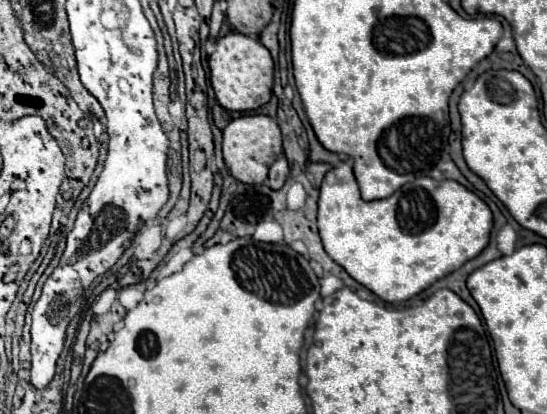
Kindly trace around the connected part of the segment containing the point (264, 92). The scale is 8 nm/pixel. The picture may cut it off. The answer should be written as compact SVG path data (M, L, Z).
M233 30L227 36L219 38L215 52L209 56L209 70L211 70L211 86L215 98L225 110L237 110L237 112L257 110L271 100L273 58L269 50L251 36Z

